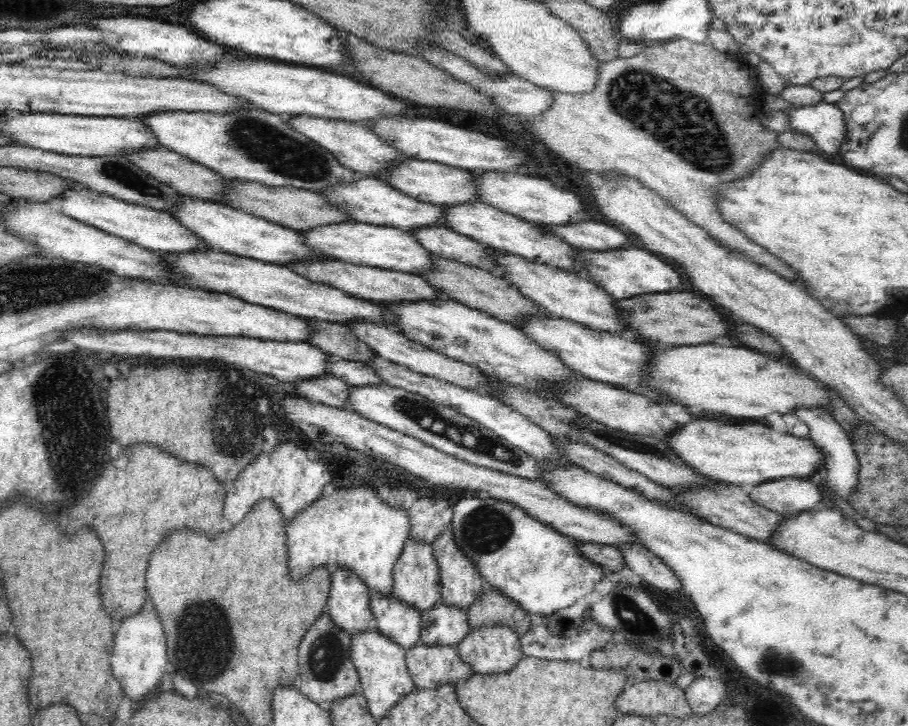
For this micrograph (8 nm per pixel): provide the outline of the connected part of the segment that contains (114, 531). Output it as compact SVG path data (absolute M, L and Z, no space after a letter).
M124 446L120 452L116 452L116 456L112 456L112 460L108 460L108 464L104 464L104 472L100 472L96 482L88 488L88 494L84 498L72 500L68 532L80 530L80 524L96 524L96 532L100 532L100 542L104 544L106 562L102 570L102 596L104 608L108 608L108 616L119 618L122 622L126 617L142 612L141 606L147 597L144 578L147 575L148 560L152 556L152 548L160 544L160 536L164 536L168 528L190 524L188 528L200 528L200 535L220 532L220 528L226 528L223 520L225 491L223 484L214 475L200 464L186 463L154 446Z

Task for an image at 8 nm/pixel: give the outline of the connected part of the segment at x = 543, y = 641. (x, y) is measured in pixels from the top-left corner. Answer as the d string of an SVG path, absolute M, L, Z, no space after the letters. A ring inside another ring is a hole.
M586 608L581 616L571 620L559 618L558 611L540 617L538 620L534 619L528 632L519 639L524 657L586 663L594 652L606 647L611 636L614 636L614 634L594 622L590 611Z

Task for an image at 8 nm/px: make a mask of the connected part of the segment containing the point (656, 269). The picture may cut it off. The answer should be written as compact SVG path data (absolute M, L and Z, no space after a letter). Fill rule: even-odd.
M626 246L618 250L600 252L598 250L576 249L572 252L572 274L603 288L615 300L632 298L652 292L678 292L688 290L684 278L675 264L646 251L640 246Z

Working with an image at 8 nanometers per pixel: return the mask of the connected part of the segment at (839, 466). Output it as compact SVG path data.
M797 407L796 416L806 423L809 428L809 435L812 440L816 440L816 444L820 444L820 448L824 448L824 452L828 452L828 482L836 492L836 496L840 496L846 500L854 486L858 484L858 458L852 452L850 440L846 436L846 432L840 428L840 424L830 416L830 412L820 407Z

